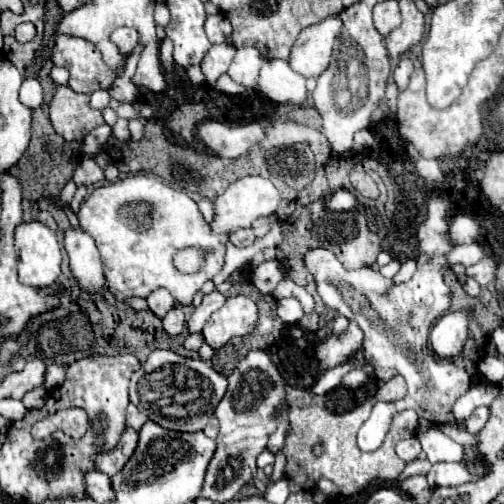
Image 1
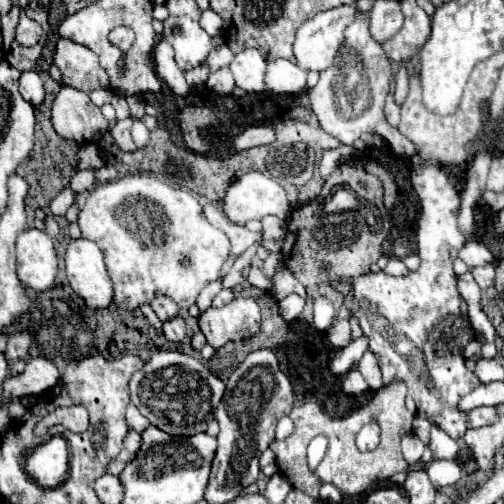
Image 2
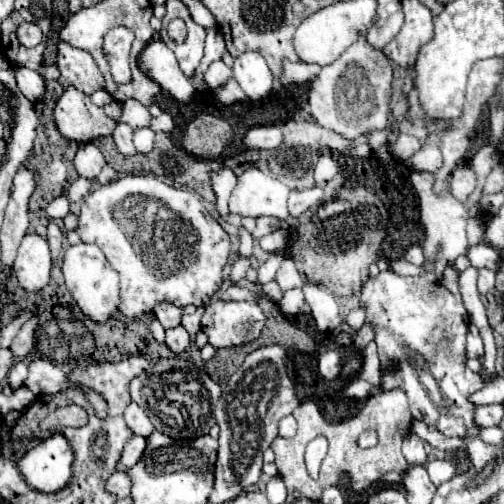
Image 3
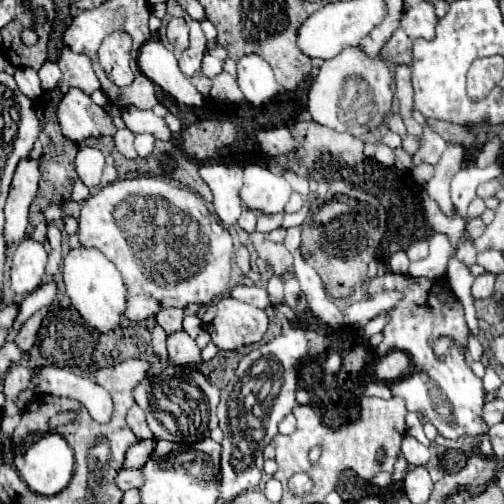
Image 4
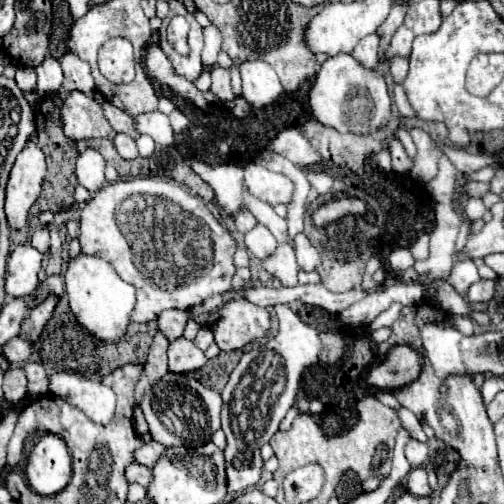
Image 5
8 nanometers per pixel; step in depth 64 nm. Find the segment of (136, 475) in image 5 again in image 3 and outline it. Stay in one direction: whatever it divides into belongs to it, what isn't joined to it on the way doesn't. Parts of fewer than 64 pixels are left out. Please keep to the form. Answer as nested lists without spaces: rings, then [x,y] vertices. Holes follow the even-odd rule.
[[[114,472],[106,482],[104,482],[106,492],[110,492],[112,496],[116,496],[118,500],[126,498],[130,494],[130,480],[126,476],[126,472]]]

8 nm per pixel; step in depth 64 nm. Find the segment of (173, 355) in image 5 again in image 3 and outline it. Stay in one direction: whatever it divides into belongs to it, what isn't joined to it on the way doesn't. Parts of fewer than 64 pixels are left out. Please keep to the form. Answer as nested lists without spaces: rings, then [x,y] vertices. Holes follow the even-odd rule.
[[[180,324],[176,328],[168,328],[166,330],[166,344],[168,348],[174,352],[174,354],[180,354],[180,352],[186,352],[188,350],[188,344],[190,344],[190,336],[186,332],[186,328]]]

